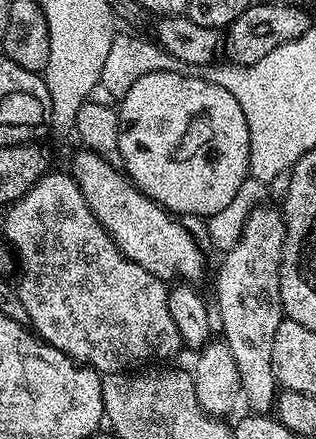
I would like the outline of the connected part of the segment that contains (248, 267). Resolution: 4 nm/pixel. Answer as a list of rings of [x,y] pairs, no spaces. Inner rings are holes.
[[[270,203],[261,204],[251,211],[239,241],[222,256],[225,258],[217,273],[215,313],[219,318],[219,329],[221,325],[220,336],[235,359],[235,367],[239,367],[244,404],[249,404],[248,408],[255,413],[268,414],[274,408],[279,392],[271,347],[275,347],[275,331],[279,331],[283,319],[279,267],[284,242],[284,212]]]

